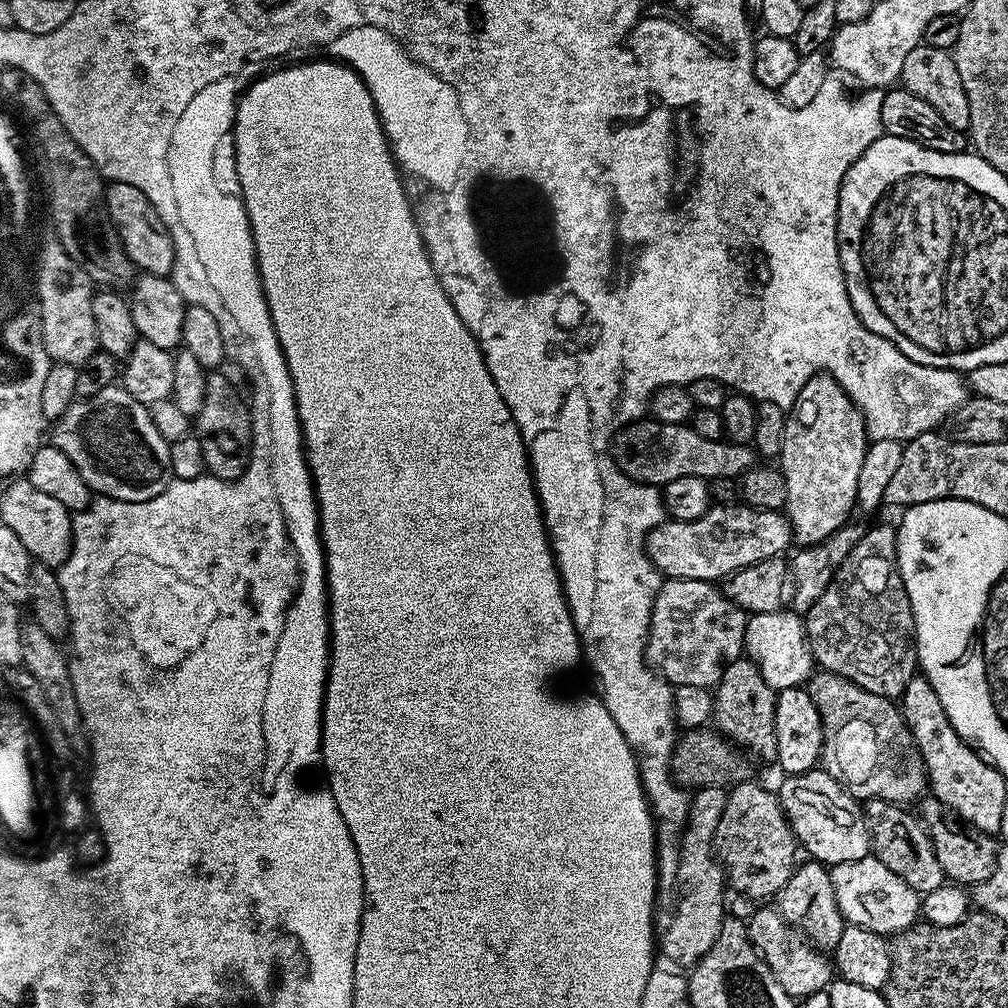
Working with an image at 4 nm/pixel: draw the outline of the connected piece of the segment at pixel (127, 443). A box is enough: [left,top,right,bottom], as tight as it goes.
[51,386,169,504]

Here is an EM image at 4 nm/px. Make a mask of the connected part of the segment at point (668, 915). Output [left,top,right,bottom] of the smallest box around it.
[654,785,727,974]

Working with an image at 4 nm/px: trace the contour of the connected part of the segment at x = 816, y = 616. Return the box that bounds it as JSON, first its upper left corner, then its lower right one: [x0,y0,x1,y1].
[806,524,918,698]

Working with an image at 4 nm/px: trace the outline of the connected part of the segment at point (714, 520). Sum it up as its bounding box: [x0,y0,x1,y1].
[644,504,793,582]

